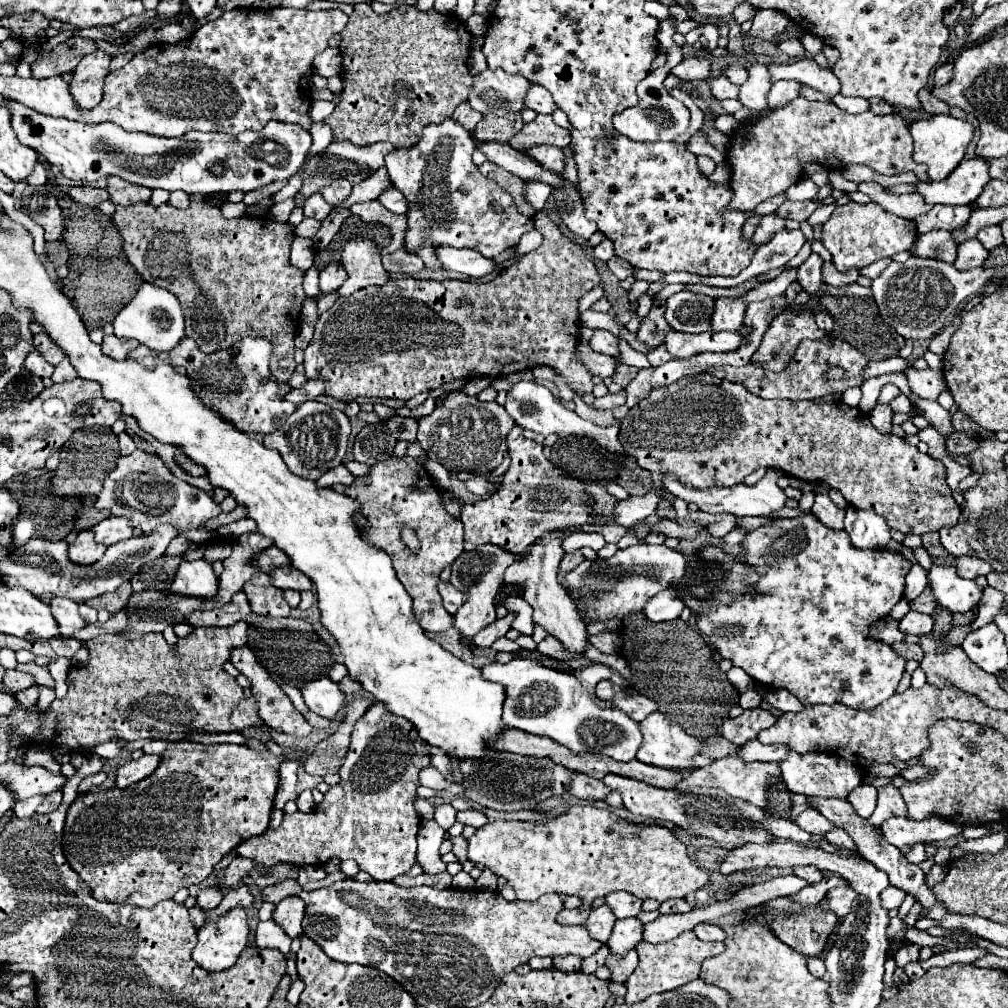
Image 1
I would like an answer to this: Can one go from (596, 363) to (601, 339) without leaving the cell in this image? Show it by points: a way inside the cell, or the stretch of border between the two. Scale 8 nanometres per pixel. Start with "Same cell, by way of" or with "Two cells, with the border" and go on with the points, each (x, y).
Two cells, with the border (589, 344), (590, 348), (592, 348), (594, 352), (599, 352), (600, 354), (607, 354), (608, 356), (613, 357)

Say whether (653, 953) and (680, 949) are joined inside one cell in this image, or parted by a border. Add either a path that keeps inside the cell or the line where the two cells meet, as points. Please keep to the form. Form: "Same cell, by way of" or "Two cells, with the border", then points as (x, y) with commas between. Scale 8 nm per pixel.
Same cell, by way of (666, 952)

